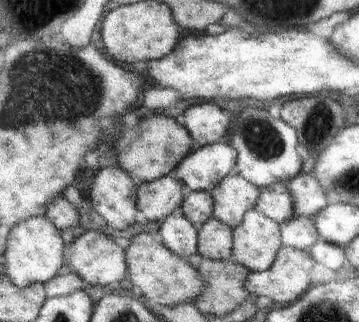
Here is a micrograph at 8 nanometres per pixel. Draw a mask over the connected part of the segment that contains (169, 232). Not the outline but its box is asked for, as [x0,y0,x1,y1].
[157,208,199,259]

